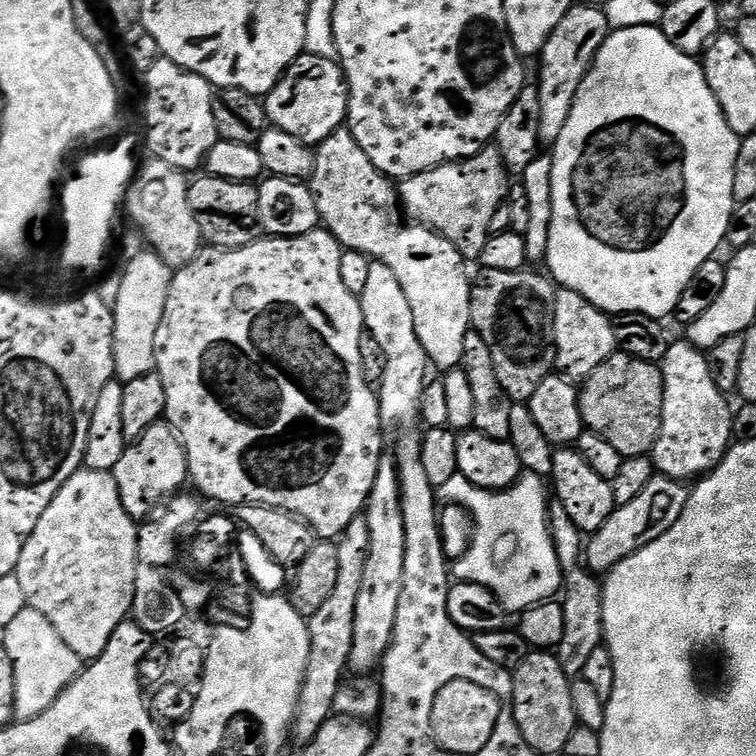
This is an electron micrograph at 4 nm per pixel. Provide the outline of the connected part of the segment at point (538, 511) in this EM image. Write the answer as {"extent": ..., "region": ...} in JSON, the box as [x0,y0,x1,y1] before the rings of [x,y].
{"extent":[443,474,561,614],"region":[[[457,474],[454,478],[450,478],[450,482],[446,482],[443,491],[448,494],[460,492],[459,503],[471,512],[474,525],[472,545],[468,547],[466,554],[455,561],[450,568],[451,575],[457,581],[488,588],[508,614],[524,612],[530,606],[542,603],[543,600],[553,599],[561,591],[560,563],[554,554],[554,542],[548,529],[550,492],[546,487],[545,477],[524,474],[509,488],[489,490],[475,488],[465,476]]]}

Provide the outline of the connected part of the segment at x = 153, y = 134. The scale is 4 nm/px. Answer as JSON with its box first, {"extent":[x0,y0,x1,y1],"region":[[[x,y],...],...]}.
{"extent":[143,58,220,174],"region":[[[163,58],[154,62],[154,66],[150,66],[143,80],[144,88],[148,91],[144,96],[144,120],[148,123],[148,148],[152,151],[151,155],[179,168],[185,174],[191,173],[191,168],[199,169],[210,154],[210,150],[216,145],[216,141],[220,139],[212,109],[214,99],[212,85],[207,84],[198,74],[188,72],[182,66]]]}

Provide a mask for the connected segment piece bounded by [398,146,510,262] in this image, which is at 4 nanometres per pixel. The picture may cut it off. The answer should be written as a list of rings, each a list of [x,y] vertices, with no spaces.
[[[489,146],[465,160],[449,160],[447,164],[439,164],[399,181],[398,200],[409,221],[425,225],[446,237],[464,255],[465,261],[472,262],[486,246],[490,222],[505,203],[509,187],[510,174],[504,168],[500,151]]]

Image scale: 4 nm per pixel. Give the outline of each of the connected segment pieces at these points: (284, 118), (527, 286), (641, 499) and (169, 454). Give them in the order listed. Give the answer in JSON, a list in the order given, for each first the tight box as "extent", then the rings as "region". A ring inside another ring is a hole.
[{"extent":[264,54,348,146],"region":[[[302,54],[264,100],[271,127],[294,134],[303,144],[318,146],[348,119],[348,82],[337,61]]]},{"extent":[472,270,556,402],"region":[[[484,270],[472,285],[472,328],[490,346],[494,374],[513,402],[527,402],[542,382],[554,372],[554,310],[556,293],[547,275],[521,270]]]},{"extent":[584,474,689,574],"region":[[[659,474],[652,476],[650,483],[631,502],[616,507],[614,514],[606,518],[602,530],[587,537],[584,560],[588,571],[593,574],[607,574],[627,556],[633,556],[637,548],[645,548],[650,542],[662,538],[662,534],[666,534],[666,530],[670,530],[670,526],[674,526],[674,522],[682,518],[688,493],[689,489],[681,481]]]},{"extent":[111,422,188,522],"region":[[[167,422],[150,426],[150,430],[146,430],[140,440],[129,443],[124,449],[122,458],[118,458],[118,466],[112,469],[111,474],[118,482],[118,494],[122,494],[122,506],[126,506],[126,514],[130,514],[137,522],[151,517],[157,511],[158,505],[179,493],[183,489],[180,487],[188,480],[188,463],[179,431]]]}]

